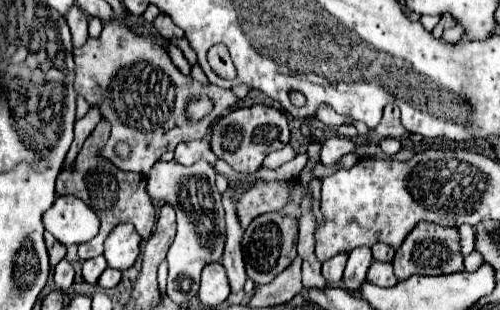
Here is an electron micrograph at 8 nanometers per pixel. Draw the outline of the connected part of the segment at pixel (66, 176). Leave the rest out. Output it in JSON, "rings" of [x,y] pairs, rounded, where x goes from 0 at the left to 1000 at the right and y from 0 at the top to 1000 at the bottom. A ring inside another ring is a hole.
{"rings":[[[204,384],[192,403],[192,416],[184,423],[184,435],[168,455],[168,474],[156,494],[152,519],[136,545],[128,545],[112,584],[112,623],[160,635],[180,674],[188,674],[196,687],[200,719],[204,719],[200,752],[184,777],[164,784],[156,797],[156,823],[164,842],[208,816],[208,777],[232,726],[252,719],[252,713],[276,713],[276,758],[284,771],[296,771],[304,752],[308,713],[312,713],[304,642],[292,629],[292,571],[276,565],[276,558],[248,558],[248,552],[232,545],[224,526],[196,513],[196,481],[212,461],[216,435],[220,435],[220,397],[212,397]]]}

